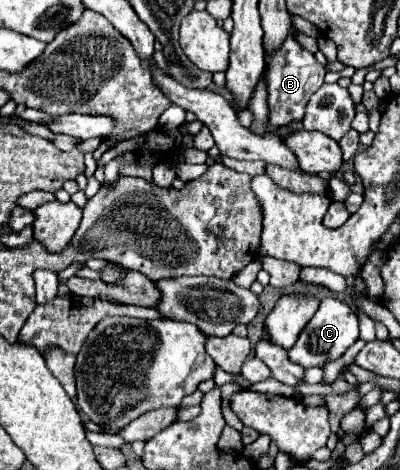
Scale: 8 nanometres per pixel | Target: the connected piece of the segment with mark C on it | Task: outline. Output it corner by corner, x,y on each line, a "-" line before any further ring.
323,298
319,310
315,312
315,316
309,320
309,324
303,328
303,332
299,334
299,340
295,342
295,346
289,350
289,358
303,366
303,368
311,368
311,366
323,366
329,360
337,360
339,356
343,356
343,352
359,338
359,322
357,316
353,312
351,306
347,306
343,300
339,298

